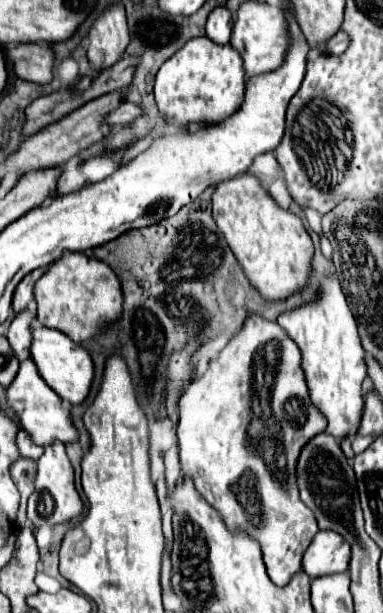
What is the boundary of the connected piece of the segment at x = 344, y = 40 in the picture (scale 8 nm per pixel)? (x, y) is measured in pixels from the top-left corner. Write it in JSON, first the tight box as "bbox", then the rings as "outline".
{"bbox":[328,32,350,54],"outline":[[[338,32],[334,38],[330,38],[330,42],[328,42],[328,52],[330,54],[342,54],[346,48],[348,48],[348,44],[350,44],[350,38],[346,36],[346,32]]]}

